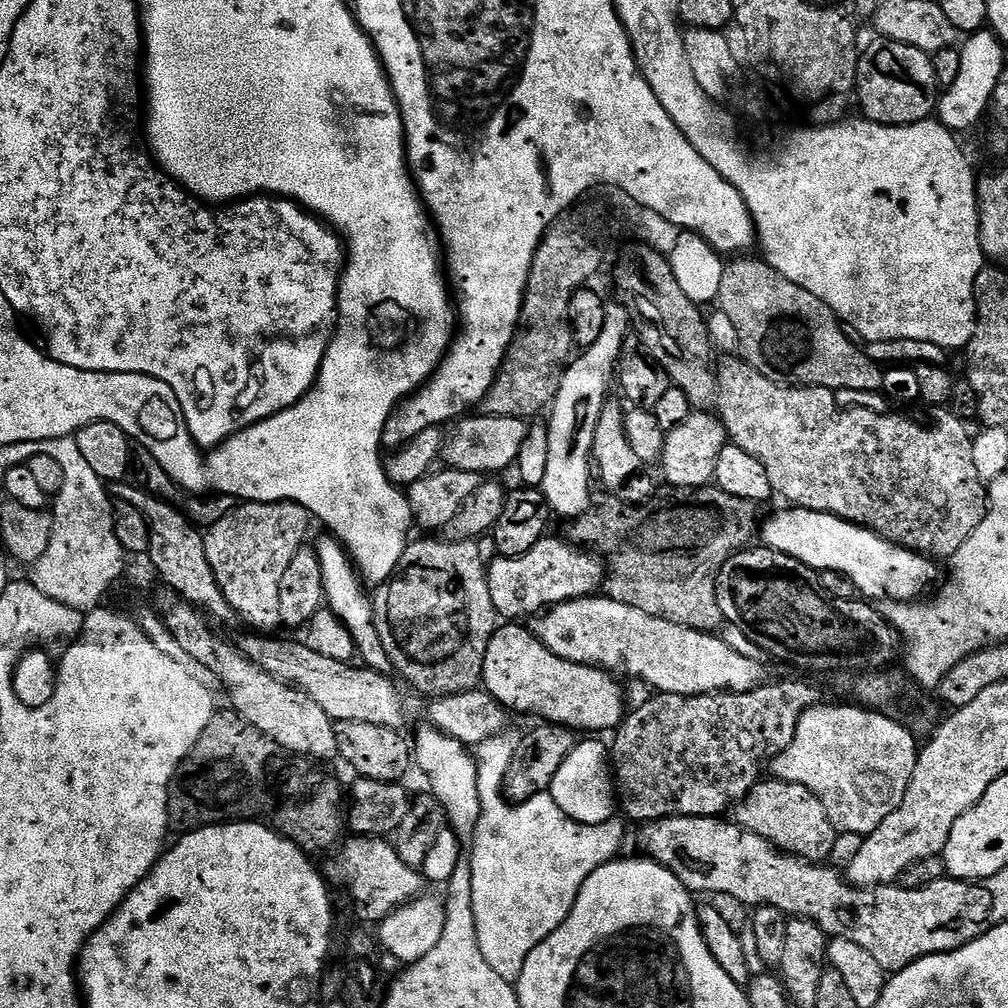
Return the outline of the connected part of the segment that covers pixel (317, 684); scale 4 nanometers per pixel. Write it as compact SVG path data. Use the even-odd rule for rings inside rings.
M268 634L252 635L256 636L244 636L238 640L240 652L275 680L291 684L314 698L314 702L318 702L318 706L322 706L322 710L326 710L328 717L337 725L370 722L370 726L403 729L404 696L391 675L384 676L367 666L355 668L355 663L346 660L326 658L326 654L318 654L318 650L306 642L271 640Z

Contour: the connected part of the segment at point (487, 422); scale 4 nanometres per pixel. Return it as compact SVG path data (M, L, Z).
M487 414L479 415L469 415L467 418L461 419L451 429L453 432L447 433L442 455L443 463L447 467L466 470L467 472L479 472L481 474L504 472L511 464L513 467L520 459L522 446L530 431L529 421Z

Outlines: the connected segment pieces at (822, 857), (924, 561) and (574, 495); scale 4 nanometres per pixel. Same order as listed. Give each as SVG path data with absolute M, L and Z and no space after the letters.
M775 778L761 779L752 788L751 794L740 801L734 816L740 827L758 834L790 856L824 862L831 857L834 850L834 838L838 833L826 814L826 806L801 784Z
M793 507L788 511L792 512L780 512L777 516L770 517L765 524L763 521L763 543L767 547L778 550L782 554L816 569L819 573L841 572L842 575L850 578L850 582L854 582L857 593L869 601L916 602L923 597L920 595L927 590L928 584L932 584L936 580L938 564L935 559L919 552L911 552L909 548L901 548L900 545L893 544L891 540L883 540L863 524L851 524L849 520L843 520L825 512L811 512L805 508Z
M612 306L607 309L605 328L601 337L598 338L598 342L581 351L569 363L568 369L564 371L558 394L552 401L550 409L552 418L546 422L549 456L542 491L548 500L549 509L555 515L557 512L560 516L568 516L567 518L583 516L593 503L594 436L602 418L604 405L610 400L608 387L611 384L613 387L614 373L618 368L620 354L624 351L626 333L630 328L629 316L629 309L624 306L621 308Z

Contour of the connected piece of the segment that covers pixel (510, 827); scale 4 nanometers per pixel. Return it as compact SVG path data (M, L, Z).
M508 734L490 738L475 749L481 817L476 833L470 840L473 876L473 902L470 906L476 919L478 946L482 950L482 958L486 958L490 967L509 982L520 979L524 963L532 951L566 922L586 878L590 878L590 874L594 874L594 870L603 864L609 864L621 855L625 824L620 818L607 820L605 824L578 822L564 813L562 806L558 806L558 802L554 802L548 792L538 794L522 804L510 803L506 795L506 777L517 751L517 741L512 741Z

